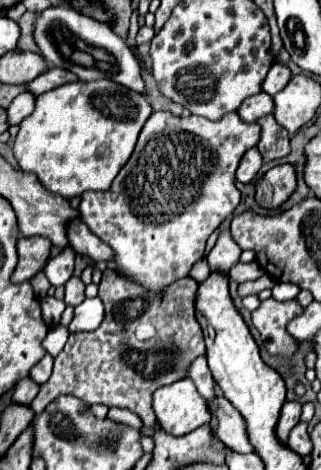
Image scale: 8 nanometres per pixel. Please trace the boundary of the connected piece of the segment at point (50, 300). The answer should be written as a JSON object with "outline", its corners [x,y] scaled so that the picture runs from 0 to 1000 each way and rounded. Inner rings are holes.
{"outline":[[[140,632],[128,640],[128,662],[134,662],[134,683],[146,683],[146,700],[184,691],[184,679],[190,679],[190,666],[202,657],[202,645],[196,640],[178,640],[171,632]]]}

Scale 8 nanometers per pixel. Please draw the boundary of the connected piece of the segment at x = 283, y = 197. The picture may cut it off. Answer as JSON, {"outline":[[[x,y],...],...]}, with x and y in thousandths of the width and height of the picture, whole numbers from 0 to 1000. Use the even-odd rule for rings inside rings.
{"outline":[[[863,351],[794,389],[794,428],[826,445],[869,445],[919,406],[913,351]]]}

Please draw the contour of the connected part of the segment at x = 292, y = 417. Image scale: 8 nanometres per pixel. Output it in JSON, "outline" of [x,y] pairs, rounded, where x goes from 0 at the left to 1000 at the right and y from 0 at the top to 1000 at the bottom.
{"outline":[[[888,853],[869,879],[869,896],[857,904],[857,926],[863,934],[894,947],[894,930],[900,917],[931,900],[931,883],[938,883],[938,857],[931,853]]]}

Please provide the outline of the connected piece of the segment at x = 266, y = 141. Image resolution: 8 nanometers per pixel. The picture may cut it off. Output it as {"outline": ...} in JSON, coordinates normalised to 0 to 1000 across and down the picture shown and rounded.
{"outline":[[[826,245],[801,257],[813,266],[813,300],[801,304],[801,317],[826,343],[875,338],[900,330],[900,283],[863,266],[850,245]]]}

